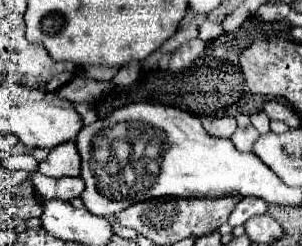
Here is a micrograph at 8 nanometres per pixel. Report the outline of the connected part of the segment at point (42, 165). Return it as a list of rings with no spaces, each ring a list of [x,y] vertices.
[[[63,142],[63,146],[55,146],[55,150],[51,150],[43,162],[39,162],[39,172],[51,178],[79,176],[81,158],[75,142]]]

